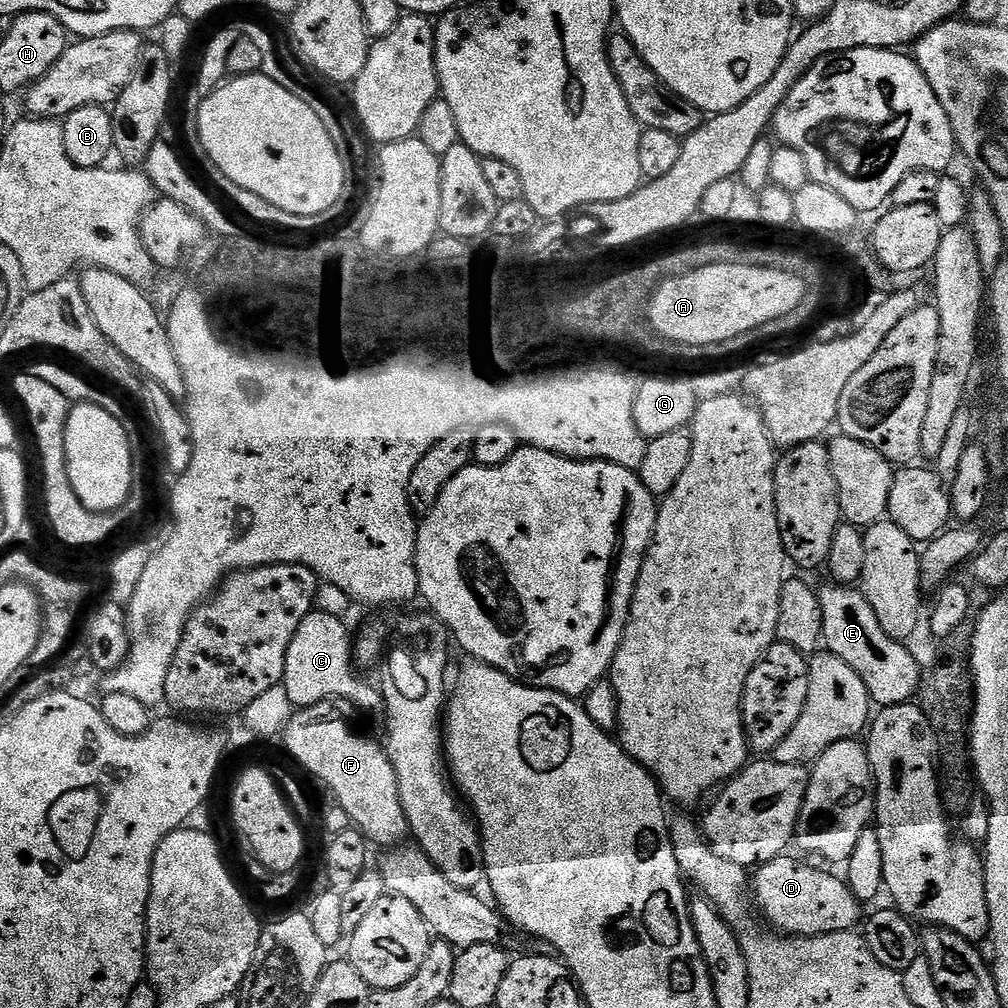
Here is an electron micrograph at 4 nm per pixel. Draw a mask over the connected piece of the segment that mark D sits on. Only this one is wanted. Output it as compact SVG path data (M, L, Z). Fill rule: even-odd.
M788 854L779 856L755 869L750 880L750 896L759 915L777 933L786 936L853 931L862 920L862 902L850 890L847 879L840 877L839 880L832 872L823 872L812 864L803 864L790 857Z

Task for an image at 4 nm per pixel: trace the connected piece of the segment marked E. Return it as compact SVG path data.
M829 583L829 588L819 589L822 606L822 644L827 651L834 653L862 682L866 682L868 698L873 705L889 708L895 704L907 704L917 695L921 687L922 671L920 664L912 657L907 643L892 640L878 622L878 614L866 602L859 587Z

